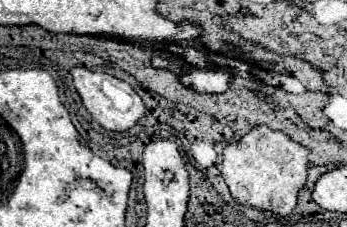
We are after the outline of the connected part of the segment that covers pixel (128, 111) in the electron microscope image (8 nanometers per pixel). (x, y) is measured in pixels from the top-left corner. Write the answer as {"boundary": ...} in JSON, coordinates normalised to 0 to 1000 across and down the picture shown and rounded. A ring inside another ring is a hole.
{"boundary":[[[210,300],[205,344],[210,344],[210,370],[216,370],[245,476],[256,485],[268,529],[285,555],[297,555],[303,573],[360,581],[360,573],[383,564],[418,502],[418,467],[412,467],[401,414],[366,361],[354,361],[331,335],[314,335],[297,317],[262,317],[251,300]]]}

